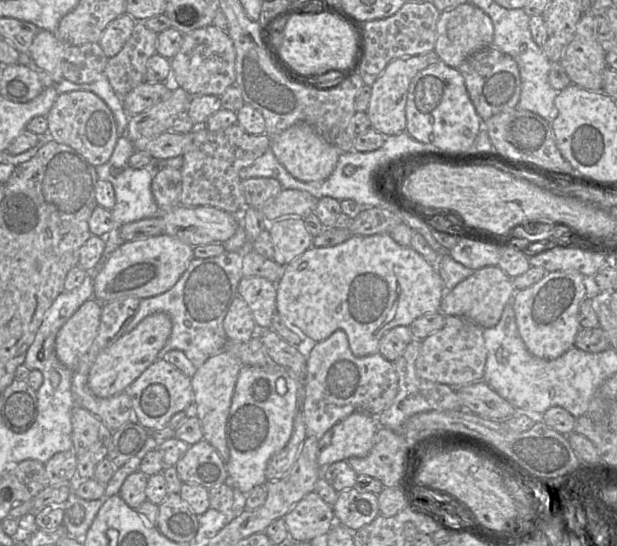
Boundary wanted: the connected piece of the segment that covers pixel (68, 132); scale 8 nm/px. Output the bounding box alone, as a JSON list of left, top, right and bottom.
[46,91,121,166]

